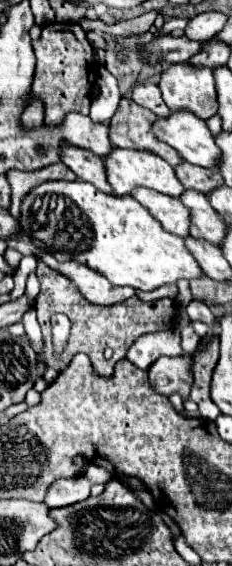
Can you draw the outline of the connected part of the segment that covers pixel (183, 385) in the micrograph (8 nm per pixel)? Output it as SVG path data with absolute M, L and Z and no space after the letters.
M160 357L150 369L150 385L162 395L190 395L190 357Z

